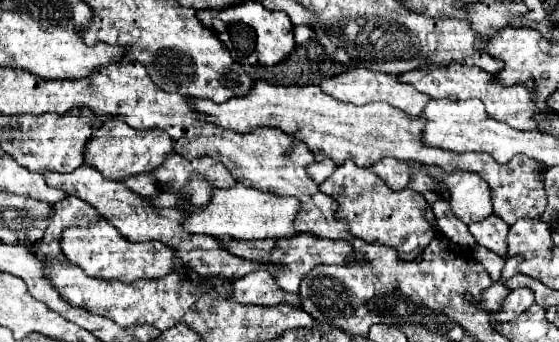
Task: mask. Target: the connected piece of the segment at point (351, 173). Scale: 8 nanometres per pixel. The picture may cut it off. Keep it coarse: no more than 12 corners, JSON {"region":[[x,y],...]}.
{"region":[[351,161],[321,189],[353,237],[415,259],[435,237],[413,189]]}

